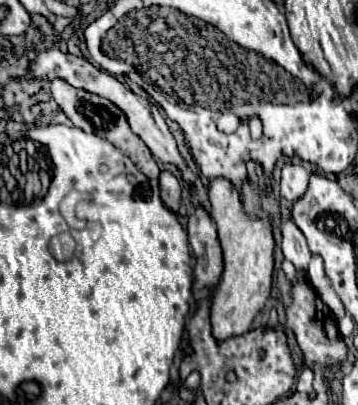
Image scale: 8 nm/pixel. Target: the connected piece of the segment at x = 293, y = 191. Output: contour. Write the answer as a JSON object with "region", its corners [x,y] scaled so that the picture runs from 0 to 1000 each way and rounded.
{"region":[[[796,405],[785,420],[785,484],[824,499],[858,469],[858,420],[841,405]]]}

